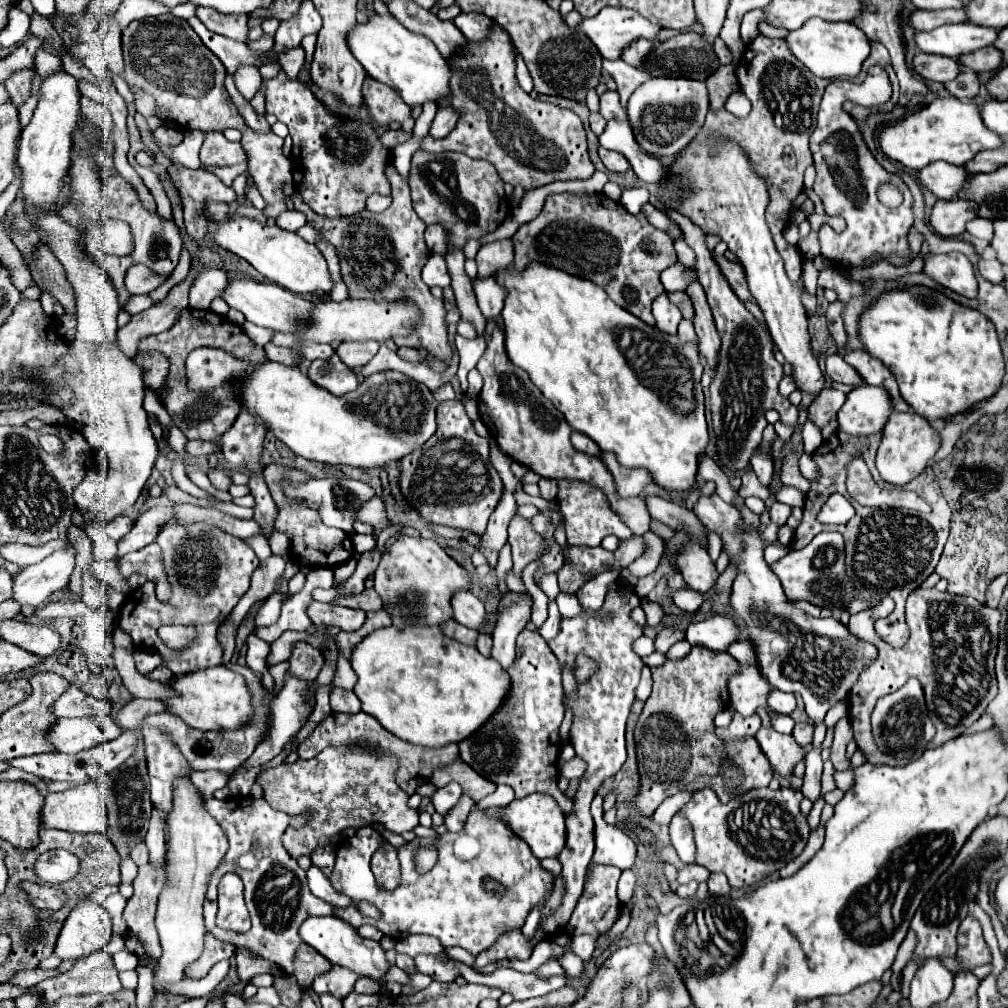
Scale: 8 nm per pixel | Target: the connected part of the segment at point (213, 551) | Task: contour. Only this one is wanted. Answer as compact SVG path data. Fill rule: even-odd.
M174 523L164 525L158 531L156 543L162 549L164 571L168 571L168 577L172 579L172 599L160 601L152 585L130 591L128 601L120 607L118 625L132 637L134 647L158 651L164 657L165 666L175 675L221 665L223 652L216 638L217 629L250 587L250 577L258 567L252 547L208 523L182 527ZM162 625L192 625L197 631L197 638L187 648L172 651L158 637L158 627Z

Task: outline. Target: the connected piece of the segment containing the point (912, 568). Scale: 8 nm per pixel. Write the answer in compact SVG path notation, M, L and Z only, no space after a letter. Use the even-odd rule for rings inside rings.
M928 466L907 488L921 492L922 497L932 507L932 513L920 513L916 517L906 517L906 513L884 513L872 507L854 505L856 515L846 523L838 525L838 531L846 537L850 561L846 561L846 573L854 581L854 597L856 599L882 599L892 597L896 607L888 617L875 622L878 636L888 641L890 645L902 647L908 639L906 635L906 621L904 621L904 603L906 597L934 573L934 567L940 559L944 543L948 539L948 525L950 525L950 507L944 501L938 478L933 469ZM864 529L864 535L862 535ZM860 535L860 541L858 541Z

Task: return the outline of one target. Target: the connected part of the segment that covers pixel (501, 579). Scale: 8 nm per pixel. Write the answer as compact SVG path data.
M508 542L506 543L506 545L504 545L503 550L507 552L509 551L509 556L499 556L498 563L495 566L494 571L498 581L498 588L504 595L509 591L505 582L506 573L512 568L513 562L511 555L511 546Z

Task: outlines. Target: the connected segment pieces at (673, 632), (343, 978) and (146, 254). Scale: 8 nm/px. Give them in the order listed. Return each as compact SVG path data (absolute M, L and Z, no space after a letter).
M662 629L656 637L656 651L662 651L666 653L676 641L684 639L684 633L678 631L678 629Z
M332 965L330 971L318 975L312 983L312 989L322 995L324 991L332 991L332 995L336 995L338 999L344 999L348 993L354 991L354 983L360 975L348 967L340 967L340 965Z
M102 169L104 173L104 187L106 191L112 195L112 201L120 201L120 217L128 217L128 225L132 229L132 239L134 239L134 251L128 255L128 257L116 257L116 255L98 255L98 261L102 263L102 267L108 271L108 275L112 277L112 283L114 283L114 289L118 293L118 303L120 307L124 307L128 303L128 299L132 297L132 293L126 289L124 285L124 277L126 277L126 271L128 267L136 265L136 263L142 263L146 265L148 269L152 269L154 273L158 275L170 275L176 265L178 265L178 257L180 257L180 251L182 251L182 241L180 241L180 233L178 229L174 227L174 223L170 221L164 221L162 217L154 217L152 213L148 213L140 199L136 197L134 189L130 187L130 183L126 183L118 173L114 173L112 169Z

